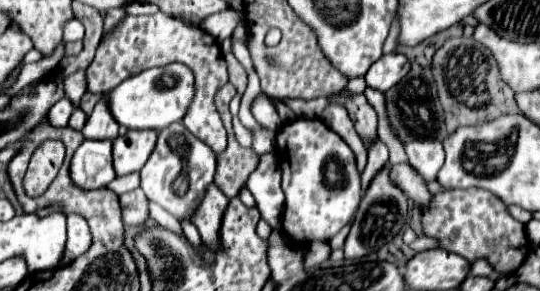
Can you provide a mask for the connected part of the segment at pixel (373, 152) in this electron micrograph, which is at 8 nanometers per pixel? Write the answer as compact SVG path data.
M376 137L376 141L370 145L368 149L368 165L366 169L362 171L362 185L364 185L364 191L366 187L370 185L372 177L388 163L388 147L380 141L380 137Z

